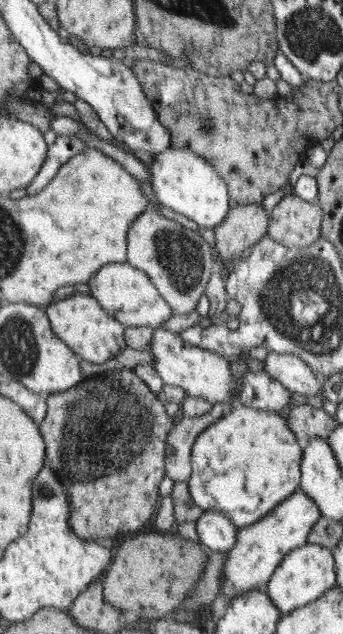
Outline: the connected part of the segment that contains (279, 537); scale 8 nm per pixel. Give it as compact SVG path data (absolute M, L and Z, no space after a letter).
M297 488L263 520L241 529L235 547L229 551L226 561L226 581L222 583L218 597L223 596L231 601L250 589L268 584L285 556L288 556L292 549L307 543L309 532L320 516L320 508L316 502Z

